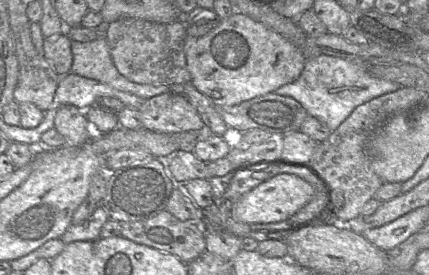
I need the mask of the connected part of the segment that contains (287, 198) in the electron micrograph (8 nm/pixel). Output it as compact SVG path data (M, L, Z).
M278 174L243 194L231 209L231 217L248 224L281 222L293 216L314 196L313 186L294 174Z

